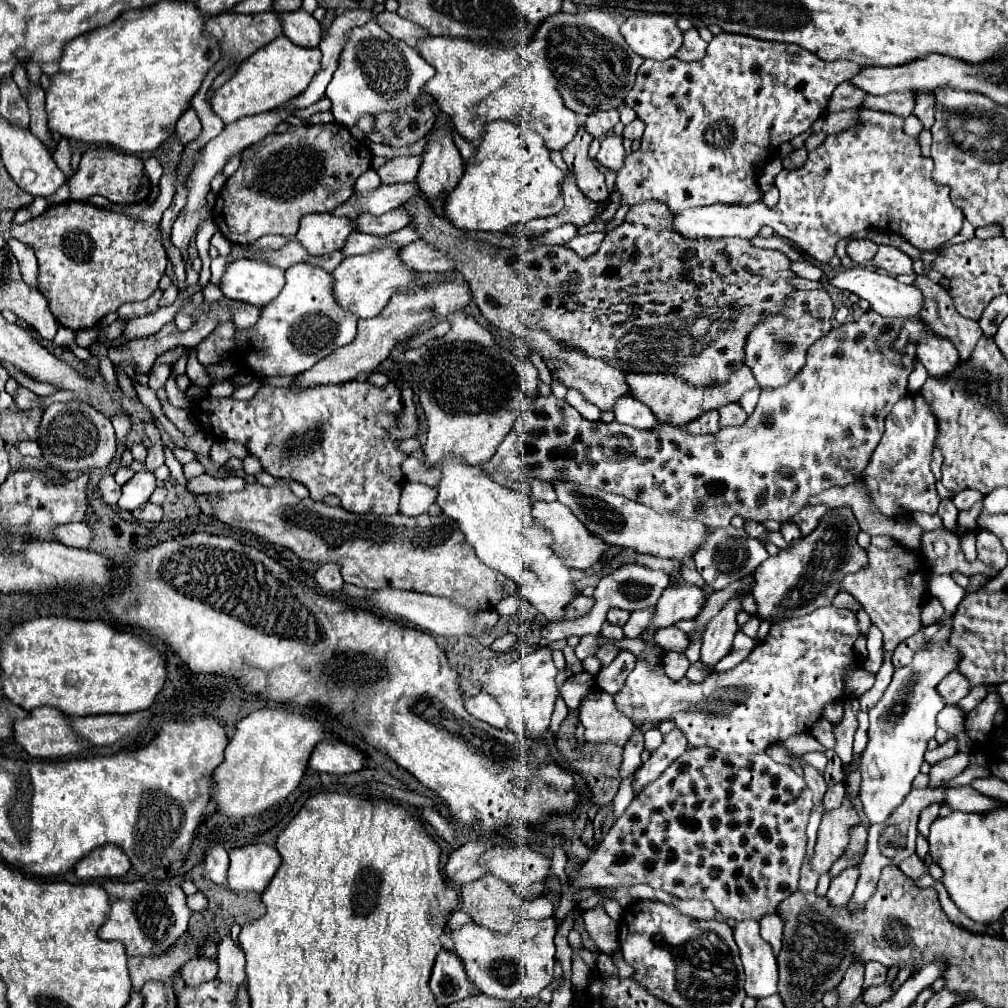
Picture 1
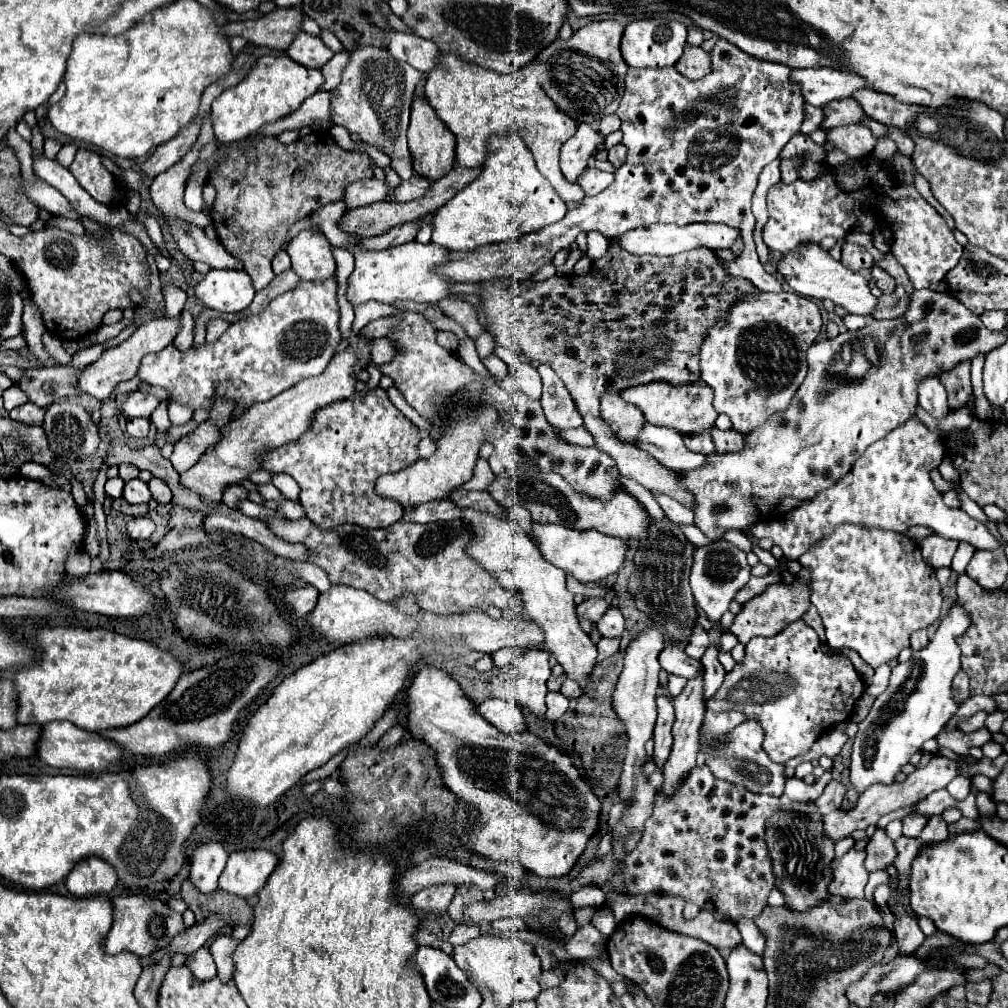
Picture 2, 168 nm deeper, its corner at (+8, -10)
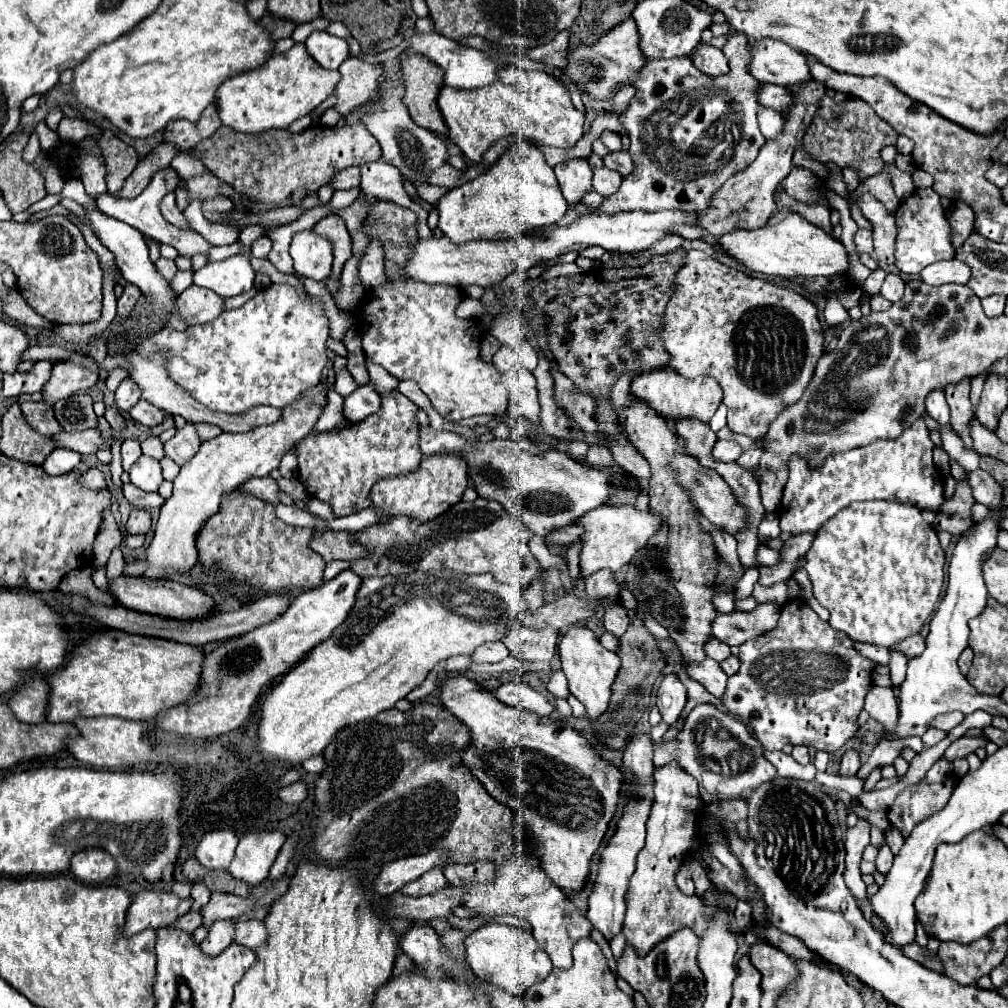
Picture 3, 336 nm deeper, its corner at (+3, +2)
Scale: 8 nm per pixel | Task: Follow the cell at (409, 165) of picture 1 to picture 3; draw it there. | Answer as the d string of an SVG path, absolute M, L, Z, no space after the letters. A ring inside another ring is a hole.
M346 168L338 174L334 174L330 180L330 186L334 190L350 190L354 186L360 186L360 170L358 168Z

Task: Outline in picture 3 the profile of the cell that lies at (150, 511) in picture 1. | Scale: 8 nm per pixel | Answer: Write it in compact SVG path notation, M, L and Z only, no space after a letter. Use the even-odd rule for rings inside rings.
M132 510L126 522L126 534L146 534L150 530L152 518L146 510Z

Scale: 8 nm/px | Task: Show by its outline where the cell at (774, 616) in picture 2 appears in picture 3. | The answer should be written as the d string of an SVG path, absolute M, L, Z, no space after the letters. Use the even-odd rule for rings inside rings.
M758 604L752 612L734 610L730 614L718 614L714 620L712 632L714 638L728 646L742 646L744 642L770 632L778 622L780 606L778 604Z

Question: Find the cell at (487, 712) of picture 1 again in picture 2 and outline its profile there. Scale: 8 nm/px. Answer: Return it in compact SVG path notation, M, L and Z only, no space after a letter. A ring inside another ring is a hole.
M485 700L477 706L479 714L497 730L505 734L521 734L525 730L525 720L517 702L503 702L503 700Z

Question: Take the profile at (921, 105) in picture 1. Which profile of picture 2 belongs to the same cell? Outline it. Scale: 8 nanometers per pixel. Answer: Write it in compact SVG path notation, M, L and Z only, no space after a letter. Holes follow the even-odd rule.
M889 126L889 136L897 142L901 154L905 154L905 156L911 156L911 154L913 154L913 146L915 146L915 142L913 142L901 128L897 128L897 126L891 128L891 126Z

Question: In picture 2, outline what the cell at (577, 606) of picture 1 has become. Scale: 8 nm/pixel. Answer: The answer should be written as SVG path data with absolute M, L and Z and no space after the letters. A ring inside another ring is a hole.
M587 598L577 606L577 614L591 622L597 622L605 614L607 608L609 608L609 604L605 602L605 598Z

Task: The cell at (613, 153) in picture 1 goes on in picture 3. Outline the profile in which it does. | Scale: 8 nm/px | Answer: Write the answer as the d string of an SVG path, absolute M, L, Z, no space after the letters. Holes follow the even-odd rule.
M594 168L594 178L592 178L592 188L600 194L600 196L610 196L620 188L620 174L610 170L610 168Z

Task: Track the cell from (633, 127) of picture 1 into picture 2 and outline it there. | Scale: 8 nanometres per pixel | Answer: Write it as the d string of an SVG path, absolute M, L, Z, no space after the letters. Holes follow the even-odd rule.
M617 144L613 148L609 148L609 162L613 162L615 166L621 166L627 158L627 148L623 144Z

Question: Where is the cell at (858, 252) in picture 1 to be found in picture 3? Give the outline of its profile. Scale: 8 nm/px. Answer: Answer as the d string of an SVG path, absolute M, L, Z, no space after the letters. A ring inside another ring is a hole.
M860 228L854 236L854 242L856 242L858 252L872 252L872 230Z

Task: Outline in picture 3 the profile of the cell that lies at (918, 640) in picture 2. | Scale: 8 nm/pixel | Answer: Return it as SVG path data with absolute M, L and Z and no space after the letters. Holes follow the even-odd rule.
M914 634L914 636L910 636L910 638L904 638L904 640L896 642L896 644L892 646L892 650L902 652L906 658L916 658L916 656L920 656L922 650L924 650L924 638L922 638L920 634Z

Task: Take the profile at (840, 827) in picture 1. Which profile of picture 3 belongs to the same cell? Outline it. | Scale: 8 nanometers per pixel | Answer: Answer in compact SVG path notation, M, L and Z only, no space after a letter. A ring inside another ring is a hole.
M962 736L962 738L954 740L954 742L948 746L948 750L946 750L944 756L952 762L952 760L956 760L956 758L968 756L970 752L976 752L978 748L984 748L986 744L988 744L988 740L982 738L982 736Z

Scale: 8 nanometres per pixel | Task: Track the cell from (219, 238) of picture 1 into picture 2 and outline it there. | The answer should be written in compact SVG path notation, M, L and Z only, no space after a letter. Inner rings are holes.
M209 270L195 292L207 308L219 312L243 312L257 294L245 270Z

